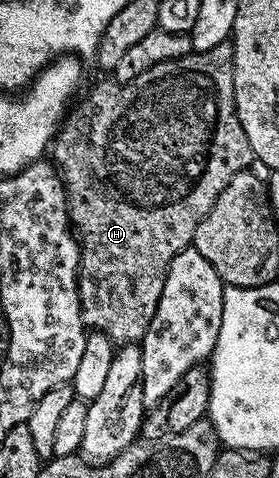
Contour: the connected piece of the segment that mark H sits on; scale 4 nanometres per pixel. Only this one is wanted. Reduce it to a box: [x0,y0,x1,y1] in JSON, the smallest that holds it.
[52,56,254,345]

